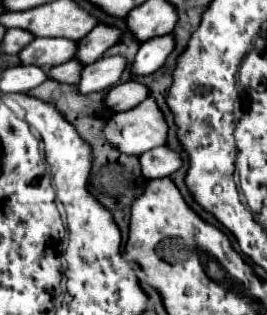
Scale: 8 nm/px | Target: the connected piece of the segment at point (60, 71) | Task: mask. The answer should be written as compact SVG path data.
M71 60L71 62L65 62L65 64L59 64L59 66L49 68L47 74L49 74L49 80L61 82L61 84L77 84L79 74L81 74L81 68L83 66L77 60Z

